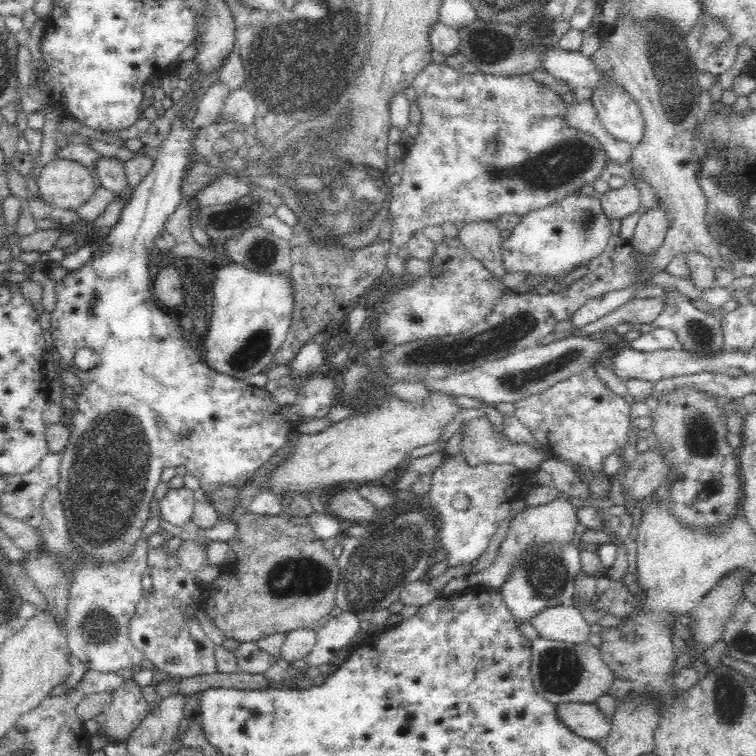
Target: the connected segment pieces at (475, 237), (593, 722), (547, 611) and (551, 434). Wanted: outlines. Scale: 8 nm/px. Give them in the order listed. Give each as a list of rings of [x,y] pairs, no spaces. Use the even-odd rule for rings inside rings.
[[[479,220],[464,224],[458,235],[466,251],[499,278],[507,273],[502,261],[503,237],[500,228],[496,221]]]
[[[558,702],[556,715],[582,738],[604,741],[612,730],[612,719],[608,719],[596,703]]]
[[[560,604],[540,610],[540,612],[530,620],[530,624],[536,628],[540,637],[548,640],[566,642],[568,644],[584,644],[584,642],[587,642],[588,636],[590,636],[591,633],[590,625],[581,615],[581,610],[576,608],[573,604],[568,606]]]
[[[595,367],[586,368],[578,374],[573,374],[563,382],[554,384],[549,390],[539,394],[522,398],[515,403],[515,416],[525,425],[537,440],[544,444],[555,455],[569,462],[573,467],[582,467],[596,476],[603,474],[603,460],[614,454],[616,450],[623,449],[628,441],[628,432],[632,419],[630,417],[631,405],[624,397],[618,397],[604,385],[595,375]]]

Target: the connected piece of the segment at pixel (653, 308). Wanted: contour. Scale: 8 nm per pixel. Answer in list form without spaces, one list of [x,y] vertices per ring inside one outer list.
[[[660,297],[630,299],[626,304],[619,306],[602,316],[601,319],[583,326],[581,329],[574,331],[574,335],[589,336],[596,332],[603,332],[607,328],[615,328],[619,324],[630,322],[635,327],[641,324],[650,324],[664,308],[665,300]]]

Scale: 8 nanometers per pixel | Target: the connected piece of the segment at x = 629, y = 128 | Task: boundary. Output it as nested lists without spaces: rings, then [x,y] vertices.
[[[610,78],[592,90],[590,102],[598,111],[598,119],[608,134],[629,142],[633,147],[644,136],[645,120],[637,102]]]

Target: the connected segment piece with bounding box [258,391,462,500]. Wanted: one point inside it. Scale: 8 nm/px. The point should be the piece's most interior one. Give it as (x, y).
(361, 448)

